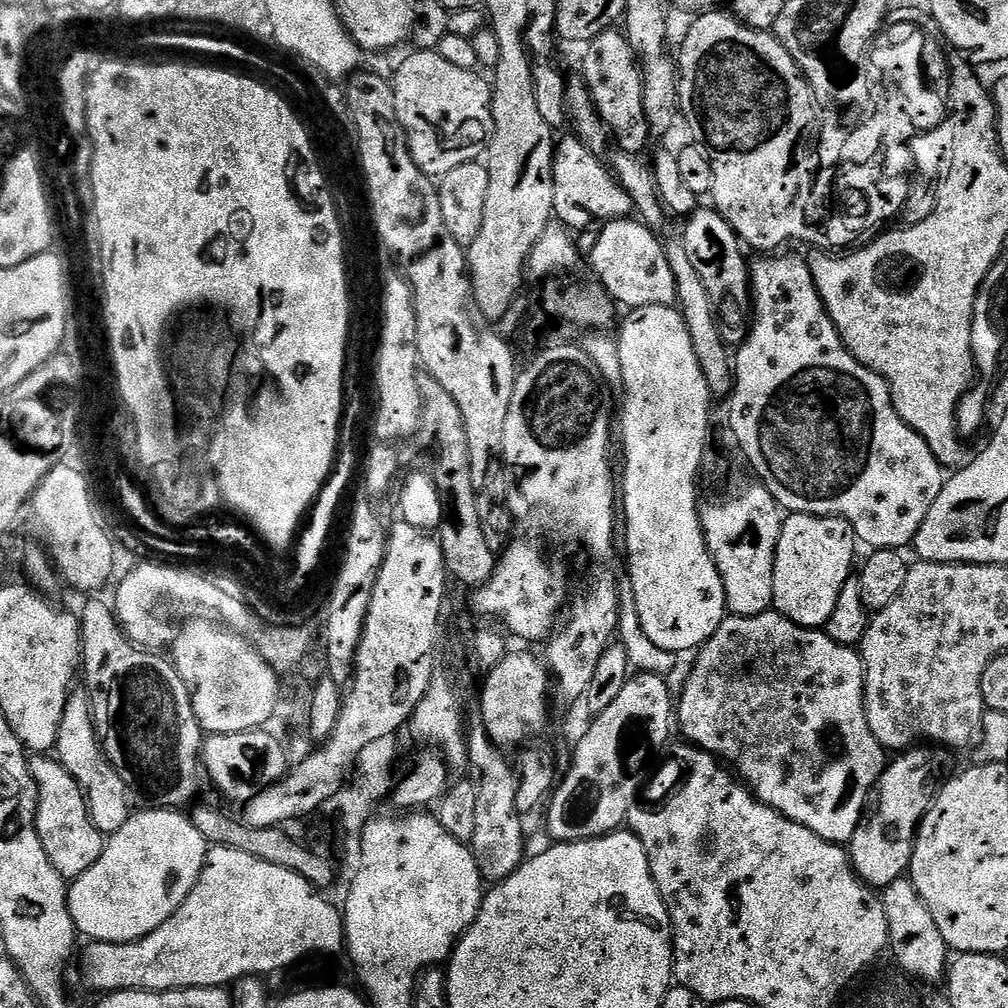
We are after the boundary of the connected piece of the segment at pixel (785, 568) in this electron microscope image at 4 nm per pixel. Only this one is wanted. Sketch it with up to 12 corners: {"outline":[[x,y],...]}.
{"outline":[[791,513],[775,611],[823,629],[853,575],[856,529]]}

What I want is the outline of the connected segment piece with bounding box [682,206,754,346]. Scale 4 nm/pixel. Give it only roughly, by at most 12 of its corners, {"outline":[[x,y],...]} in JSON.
{"outline":[[715,207],[687,217],[682,243],[724,342],[750,335],[750,260]]}

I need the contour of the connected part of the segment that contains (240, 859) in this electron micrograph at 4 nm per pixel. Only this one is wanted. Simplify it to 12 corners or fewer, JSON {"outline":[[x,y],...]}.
{"outline":[[209,847],[141,940],[97,940],[100,994],[218,988],[343,953],[309,880]]}

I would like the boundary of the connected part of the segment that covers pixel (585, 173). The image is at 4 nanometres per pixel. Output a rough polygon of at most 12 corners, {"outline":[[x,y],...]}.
{"outline":[[557,143],[555,215],[633,215],[628,191],[586,145]]}

